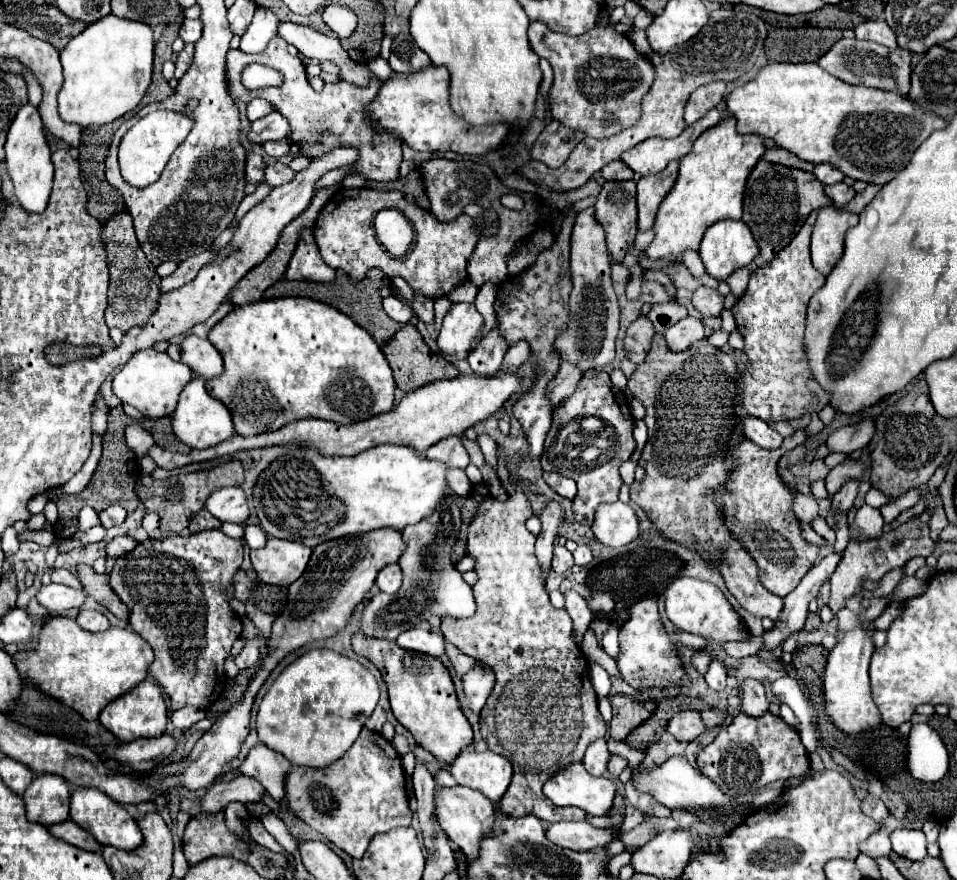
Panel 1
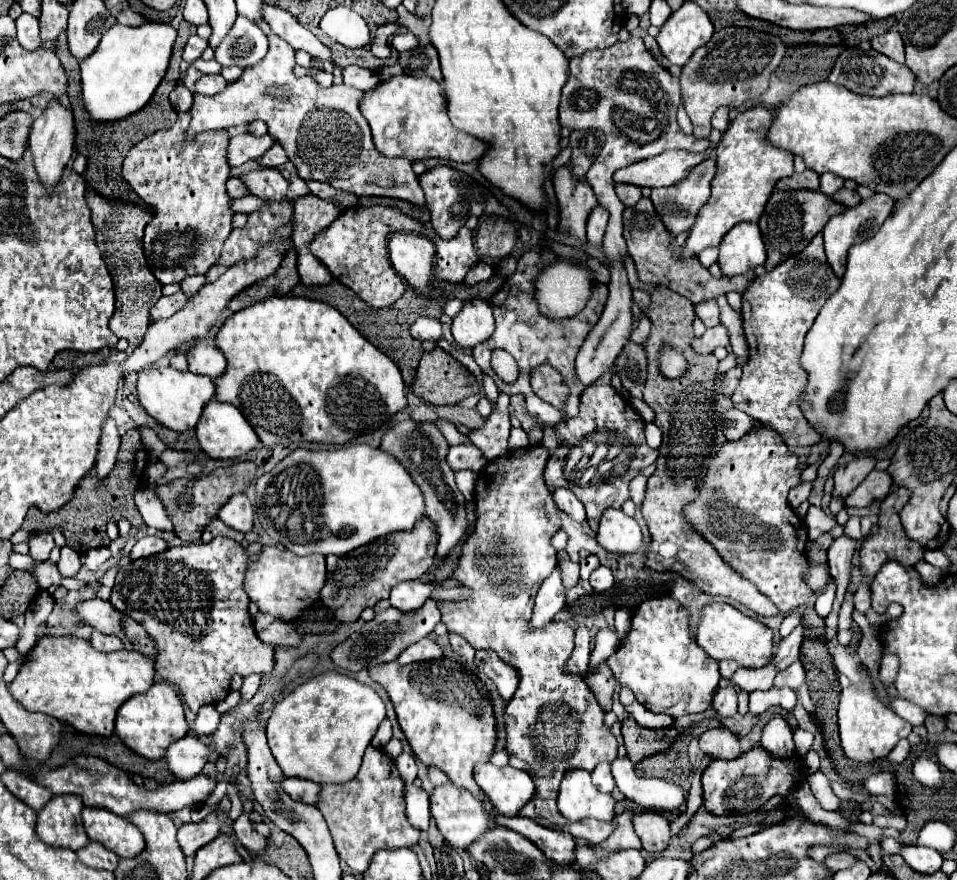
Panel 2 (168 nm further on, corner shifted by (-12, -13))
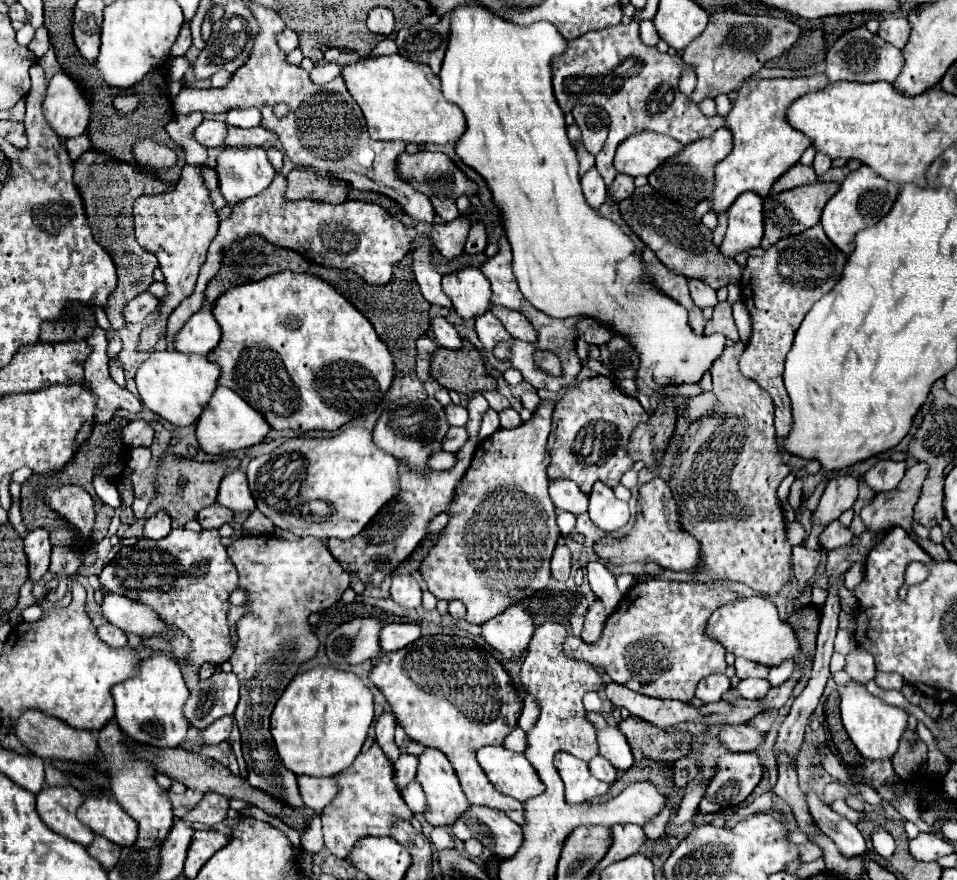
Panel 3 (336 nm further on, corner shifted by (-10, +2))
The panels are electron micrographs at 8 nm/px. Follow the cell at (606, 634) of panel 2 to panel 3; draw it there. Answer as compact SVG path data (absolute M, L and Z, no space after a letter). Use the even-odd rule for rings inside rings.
M590 562L586 566L586 574L588 574L588 582L592 592L604 602L606 612L614 612L614 608L618 606L622 592L616 586L616 576L610 574L610 570L602 564L602 562Z

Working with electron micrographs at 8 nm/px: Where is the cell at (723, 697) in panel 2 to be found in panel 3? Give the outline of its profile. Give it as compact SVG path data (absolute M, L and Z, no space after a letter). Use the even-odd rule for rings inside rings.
M714 674L714 676L708 676L706 680L700 680L700 684L696 686L696 698L710 704L720 700L722 694L728 690L730 690L730 680L724 674Z

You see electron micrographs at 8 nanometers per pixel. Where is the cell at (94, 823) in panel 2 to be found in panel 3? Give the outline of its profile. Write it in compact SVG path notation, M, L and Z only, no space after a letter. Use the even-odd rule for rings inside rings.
M86 796L84 804L78 808L78 820L94 834L104 836L120 848L132 846L138 836L136 822L120 808L114 798Z

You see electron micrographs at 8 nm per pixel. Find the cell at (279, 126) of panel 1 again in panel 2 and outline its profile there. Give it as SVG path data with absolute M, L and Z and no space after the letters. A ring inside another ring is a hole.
M252 133L236 135L230 139L228 145L228 163L232 163L232 167L240 167L250 159L260 159L274 143L276 141L272 135L262 135L262 137L256 137Z

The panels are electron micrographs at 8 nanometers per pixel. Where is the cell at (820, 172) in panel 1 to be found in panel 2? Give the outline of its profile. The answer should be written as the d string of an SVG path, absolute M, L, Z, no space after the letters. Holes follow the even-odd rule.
M824 173L820 177L820 191L824 195L834 195L836 191L840 191L844 187L844 179L840 179L838 175L832 175L832 173Z

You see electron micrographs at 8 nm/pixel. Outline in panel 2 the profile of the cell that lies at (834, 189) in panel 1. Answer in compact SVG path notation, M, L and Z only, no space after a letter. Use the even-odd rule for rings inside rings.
M844 189L844 191L840 191L840 193L832 195L832 197L834 197L838 203L842 203L844 207L854 207L854 205L858 205L858 203L862 201L856 191L848 191L848 189Z

